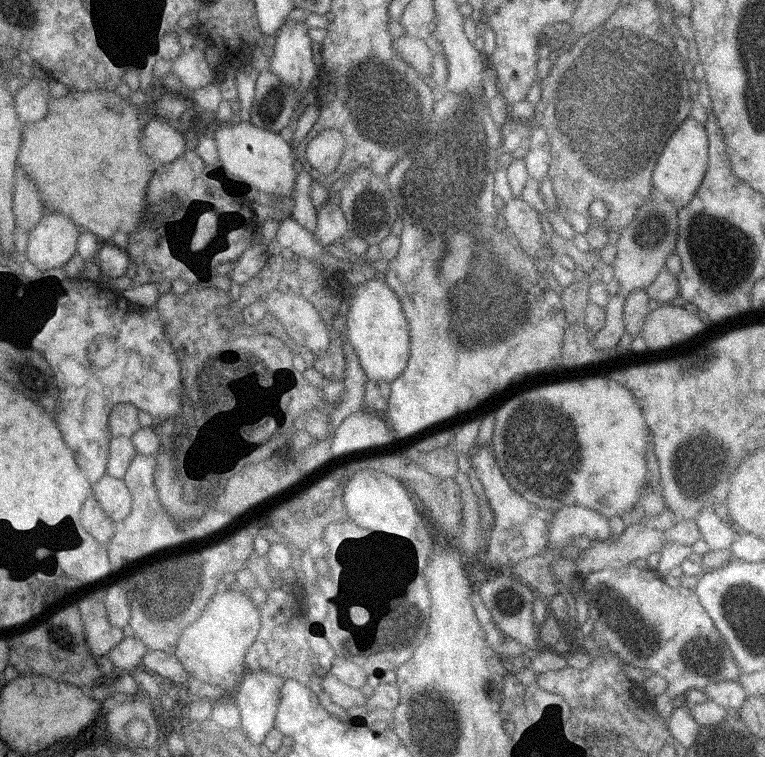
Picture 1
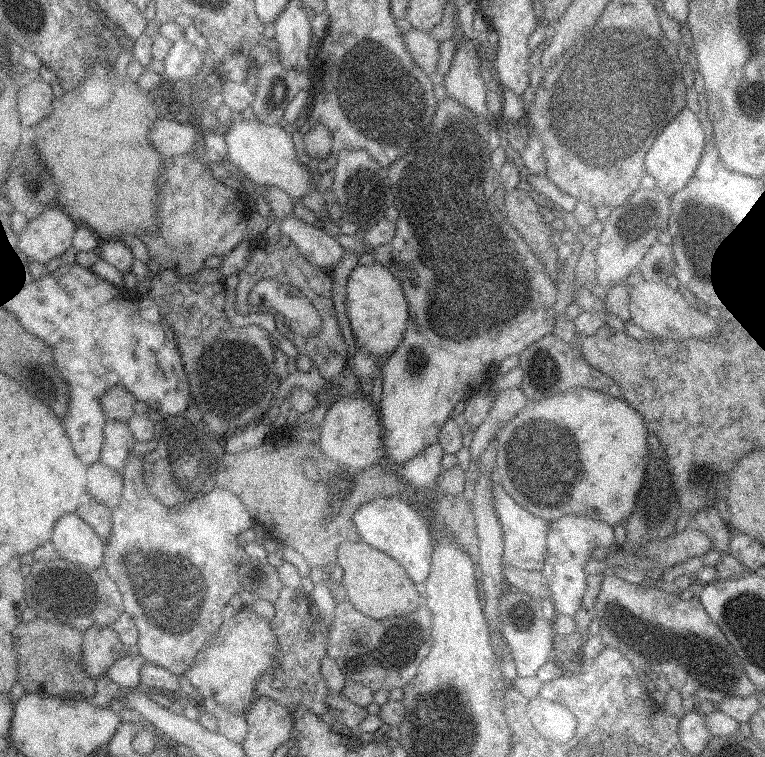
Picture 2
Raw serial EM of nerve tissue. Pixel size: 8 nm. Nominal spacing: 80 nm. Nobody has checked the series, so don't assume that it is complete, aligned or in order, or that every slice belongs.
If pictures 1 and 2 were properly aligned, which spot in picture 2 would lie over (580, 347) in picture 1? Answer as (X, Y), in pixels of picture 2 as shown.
(571, 324)

